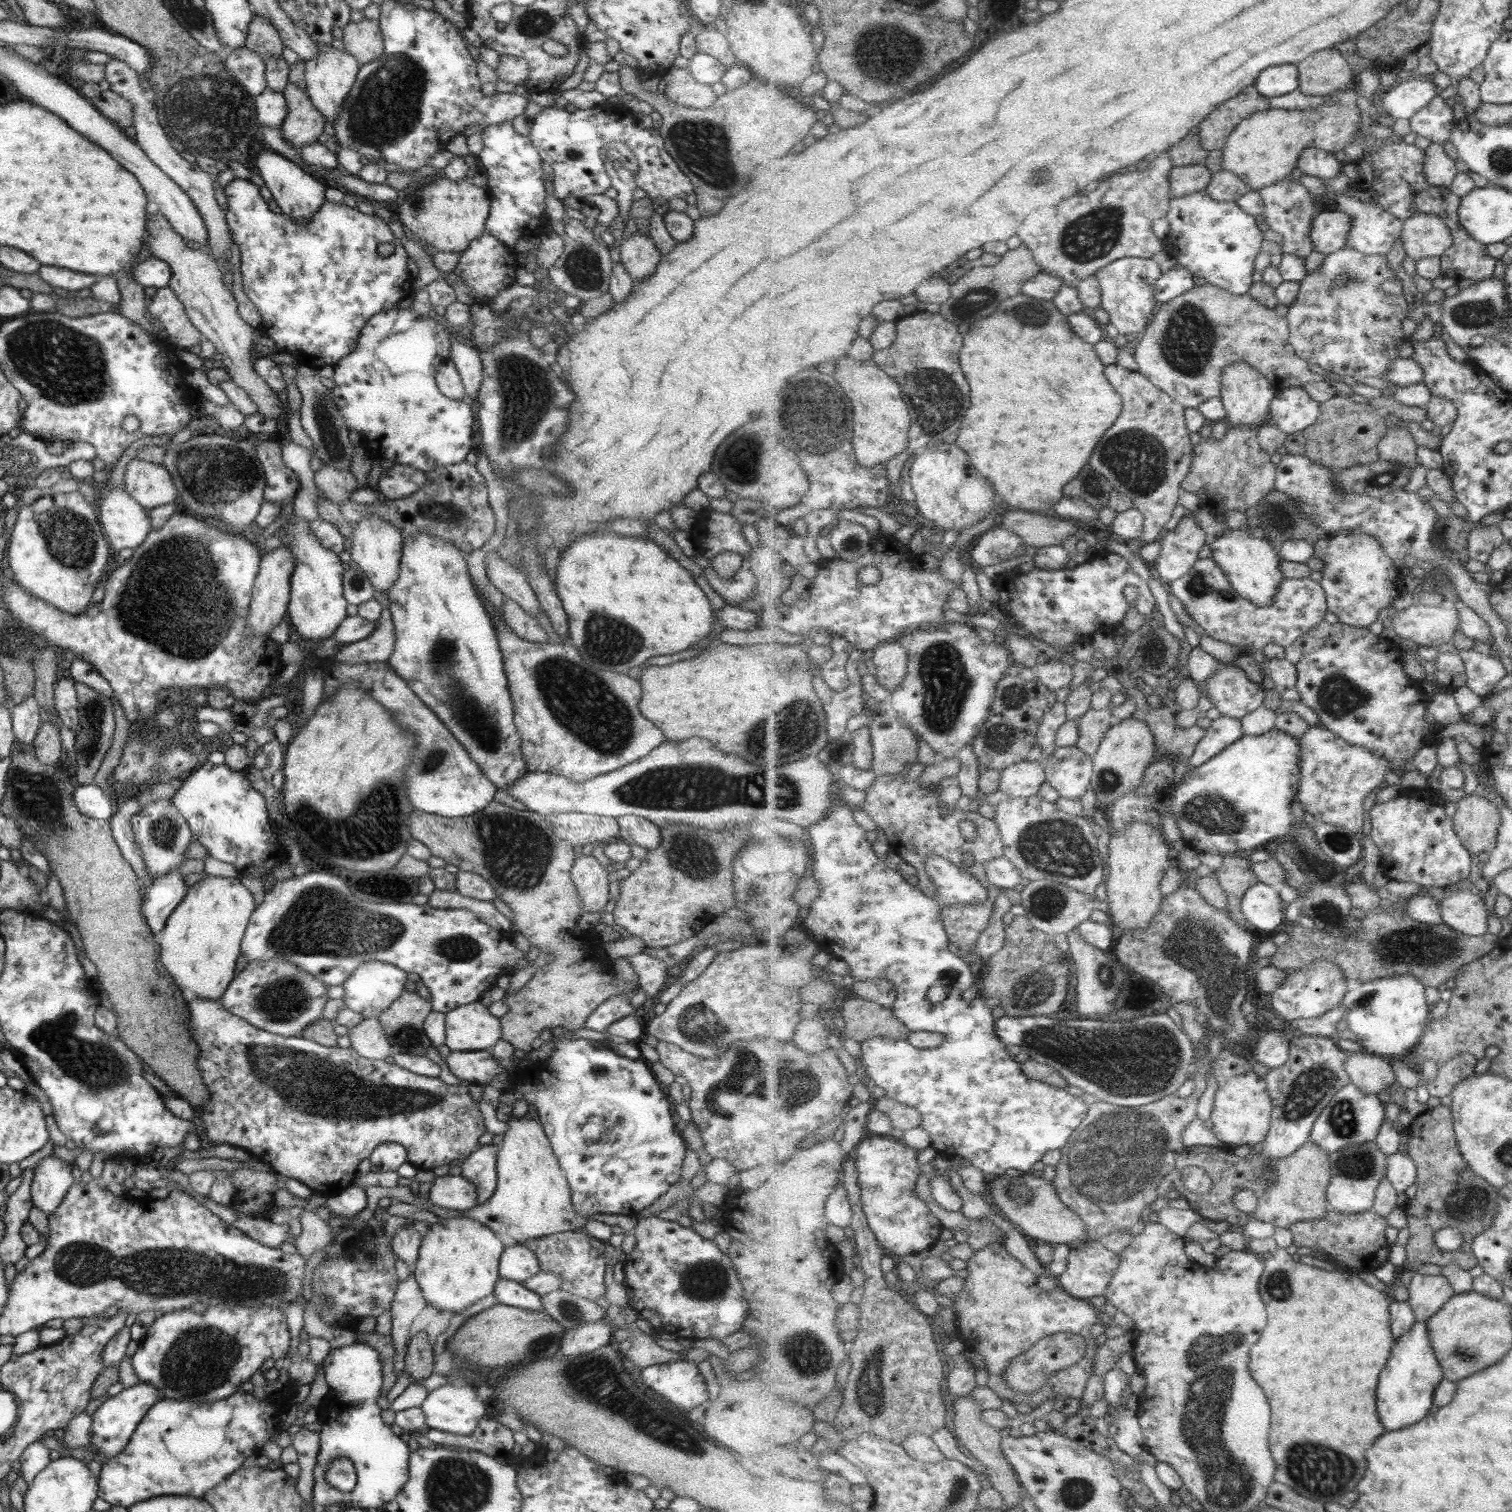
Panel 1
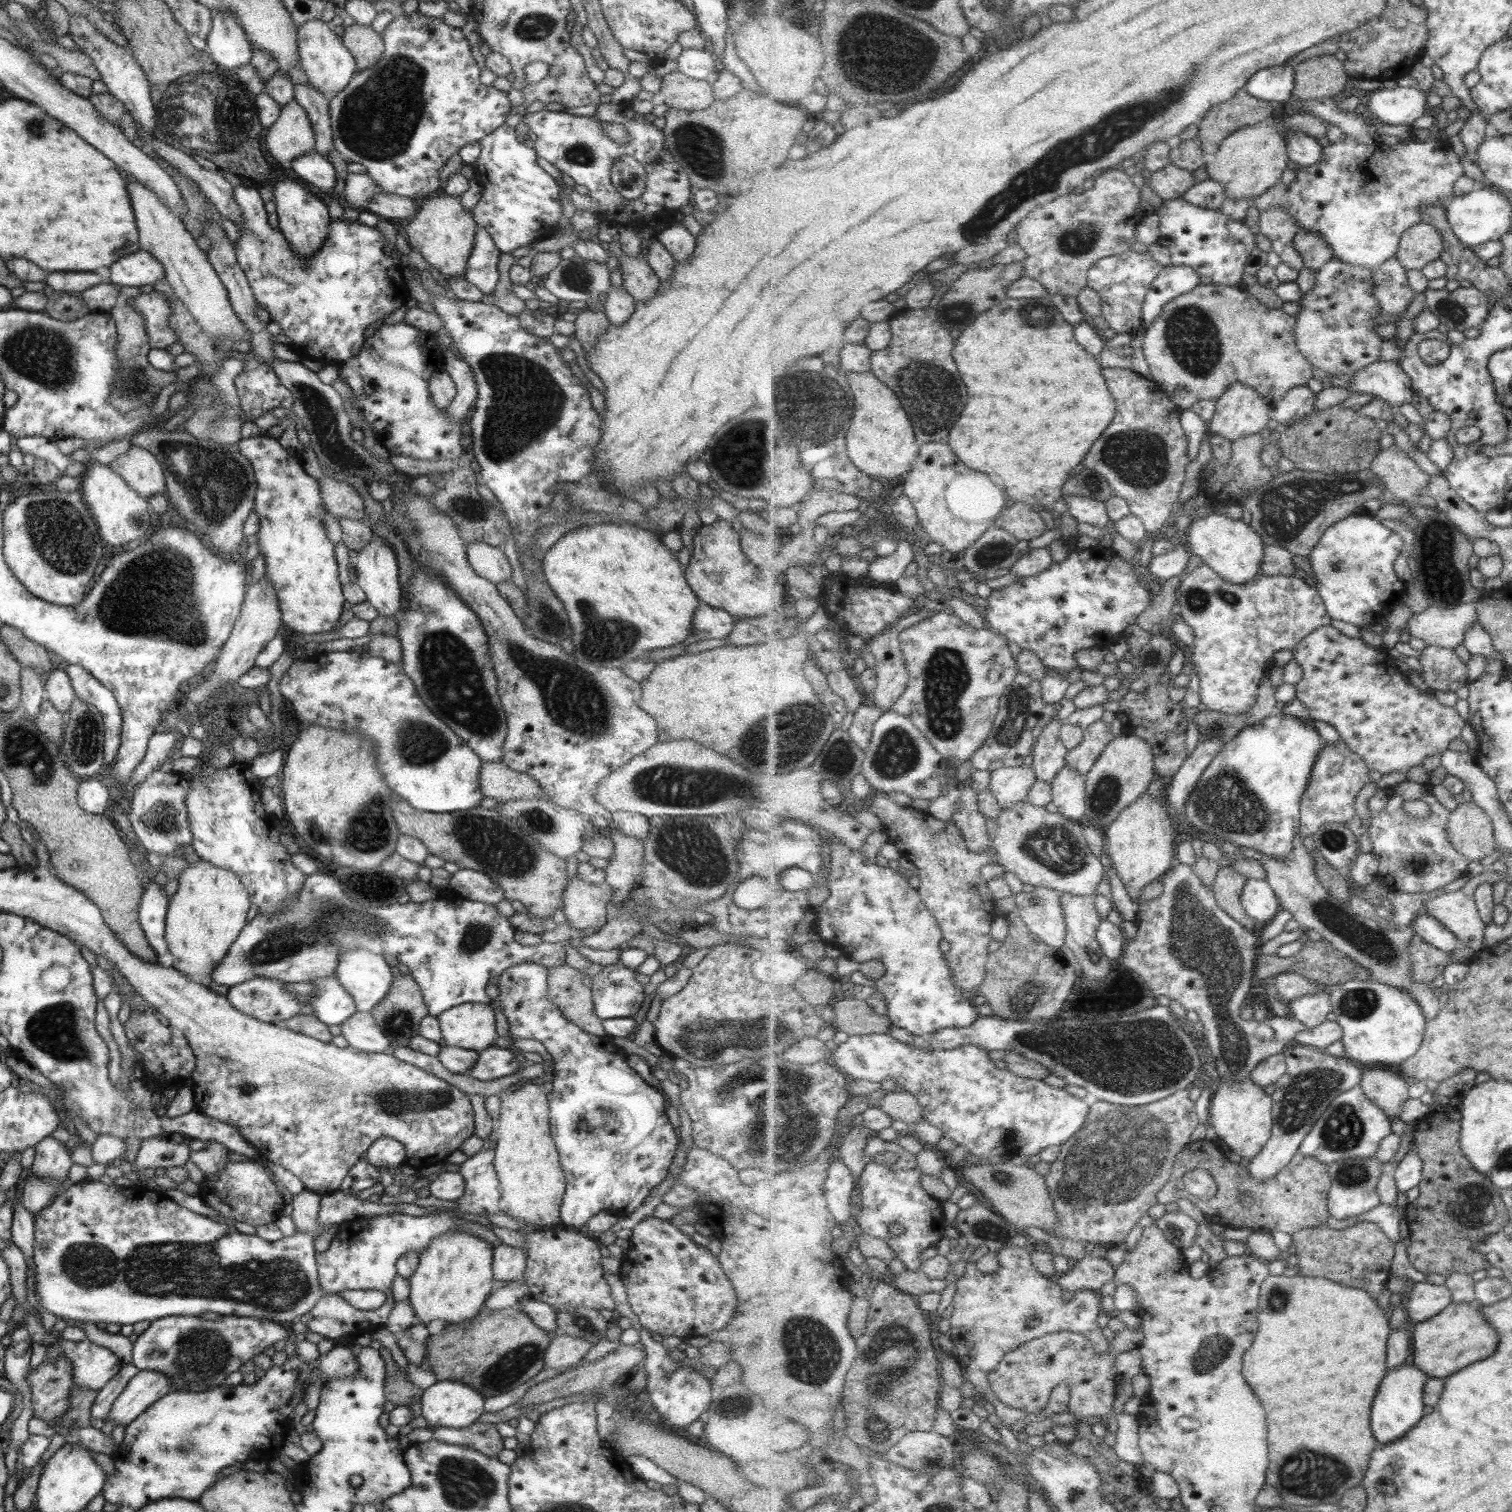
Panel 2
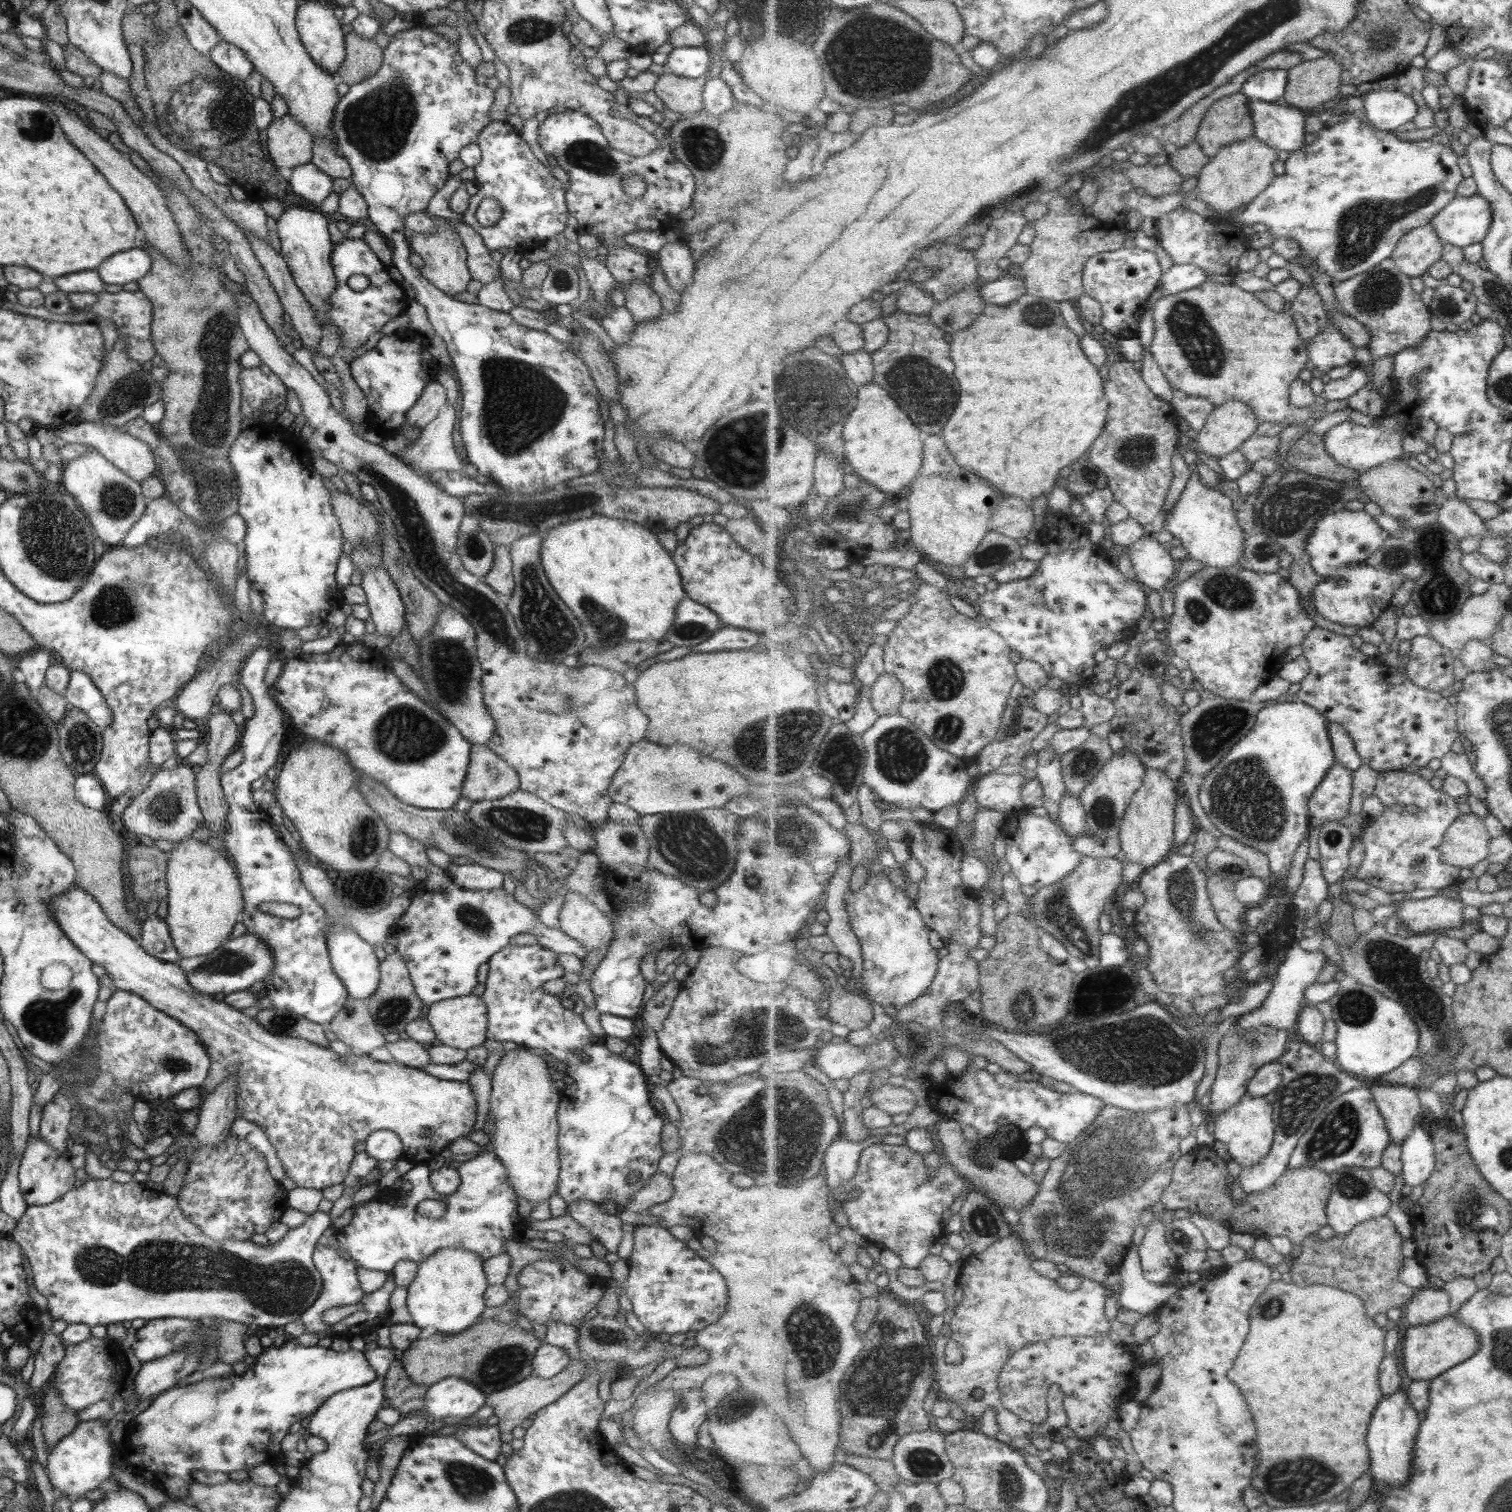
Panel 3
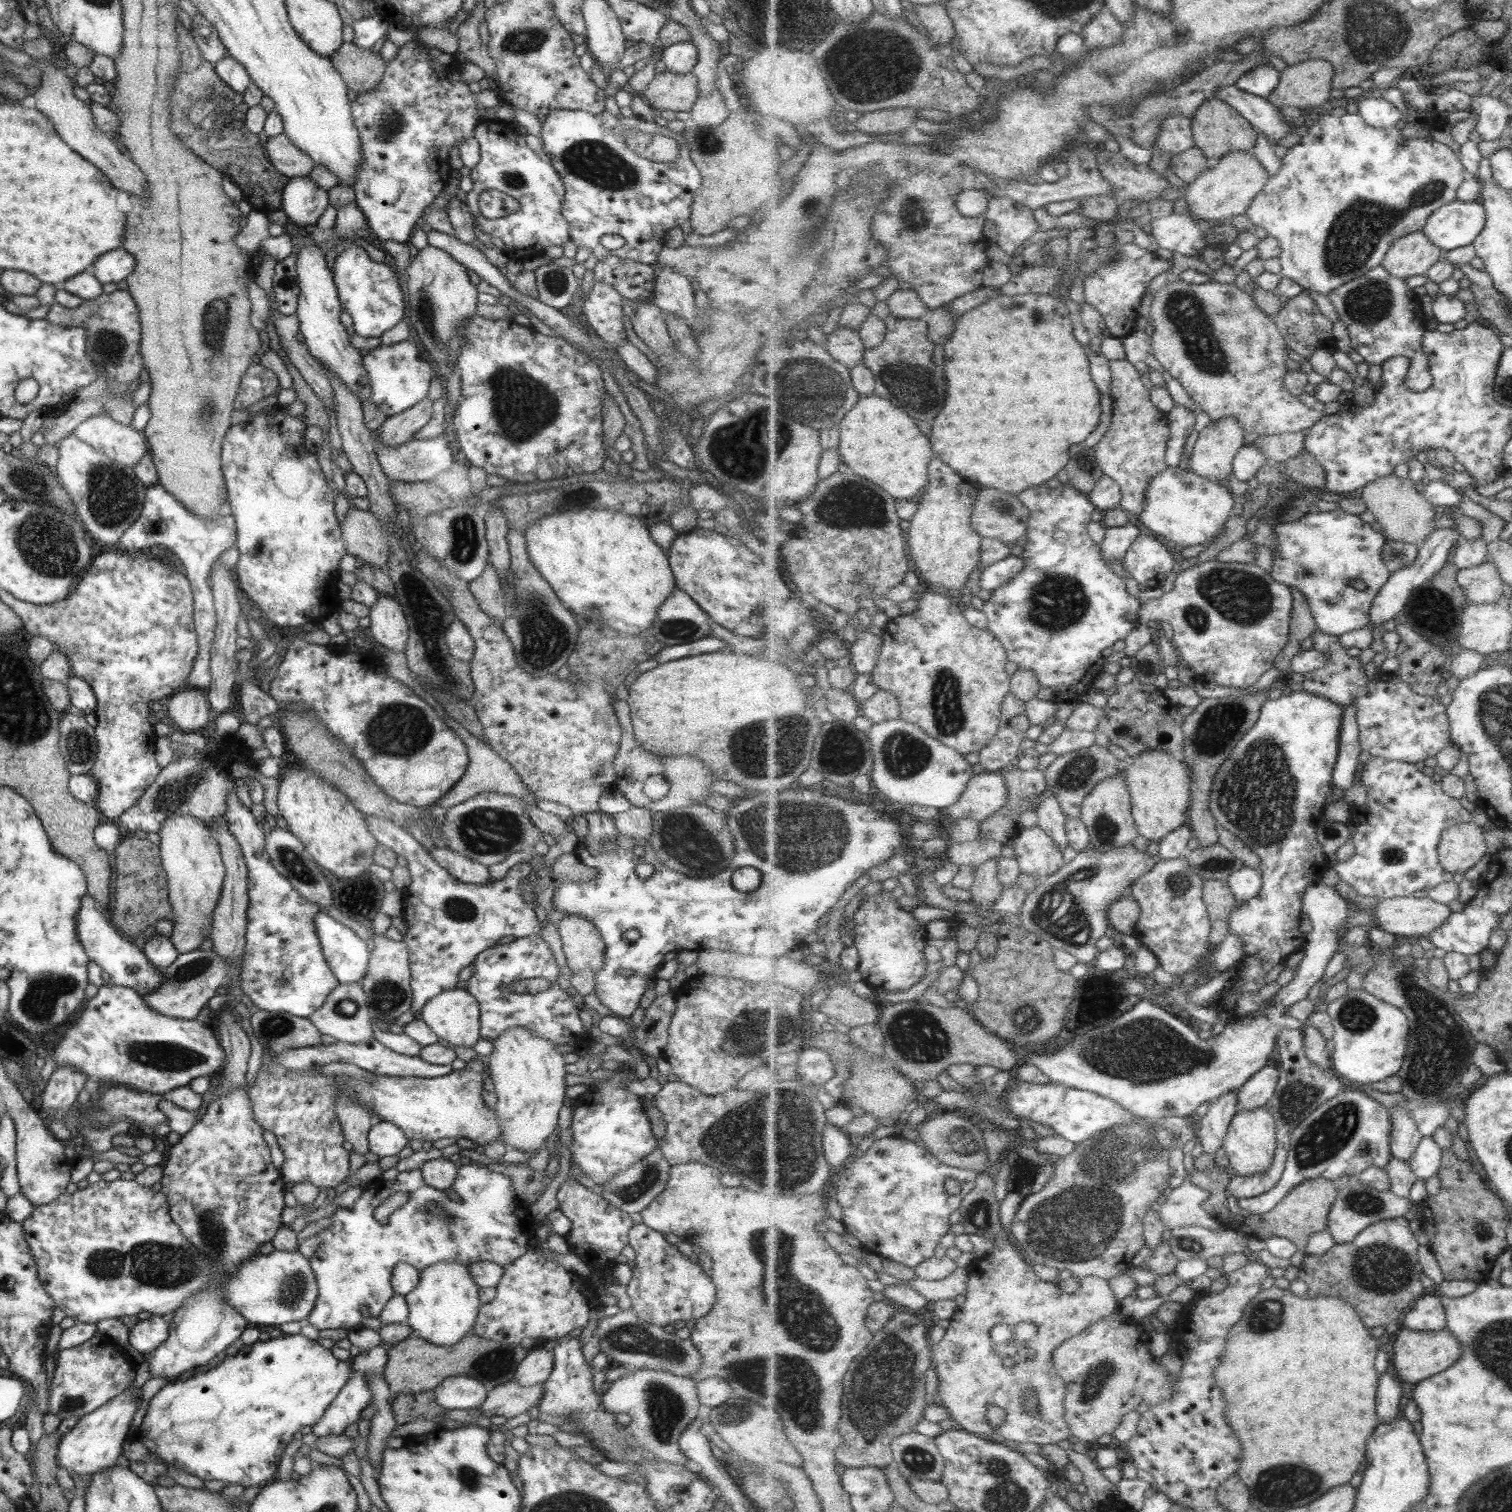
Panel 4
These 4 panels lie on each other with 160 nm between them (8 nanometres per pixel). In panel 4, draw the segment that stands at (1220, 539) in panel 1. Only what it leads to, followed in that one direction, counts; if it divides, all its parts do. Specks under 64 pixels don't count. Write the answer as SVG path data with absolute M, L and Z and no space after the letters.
M1179 466L1169 467L1152 478L1144 513L1139 516L1140 522L1158 537L1174 541L1183 547L1213 541L1223 533L1223 524L1232 515L1235 502L1231 494L1225 483L1203 478L1200 474Z

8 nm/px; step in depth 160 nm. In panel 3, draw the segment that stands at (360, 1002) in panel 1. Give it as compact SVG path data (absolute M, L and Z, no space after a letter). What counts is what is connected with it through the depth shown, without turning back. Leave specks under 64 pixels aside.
M349 928L331 932L325 939L326 949L332 971L340 978L347 994L351 998L366 999L377 986L379 978L378 962L373 947L354 934Z

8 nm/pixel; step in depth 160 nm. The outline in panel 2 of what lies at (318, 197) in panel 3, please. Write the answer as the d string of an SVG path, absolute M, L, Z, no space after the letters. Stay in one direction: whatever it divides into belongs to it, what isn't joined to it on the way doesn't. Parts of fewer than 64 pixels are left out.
M313 150L290 161L290 168L297 180L319 192L330 192L336 184L333 165Z

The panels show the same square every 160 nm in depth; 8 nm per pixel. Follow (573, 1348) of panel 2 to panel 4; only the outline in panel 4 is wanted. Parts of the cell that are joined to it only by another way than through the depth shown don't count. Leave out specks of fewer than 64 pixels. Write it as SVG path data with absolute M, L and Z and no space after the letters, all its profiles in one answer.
M530 1349L517 1364L512 1380L519 1386L540 1384L551 1372L552 1354L544 1349Z

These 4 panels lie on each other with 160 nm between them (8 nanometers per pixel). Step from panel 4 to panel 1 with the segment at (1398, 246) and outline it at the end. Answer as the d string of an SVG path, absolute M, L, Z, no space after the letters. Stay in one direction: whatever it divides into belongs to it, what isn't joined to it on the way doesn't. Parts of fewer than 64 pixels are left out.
M1425 213L1405 220L1400 238L1407 256L1416 262L1428 257L1443 257L1455 245L1453 232L1445 220Z

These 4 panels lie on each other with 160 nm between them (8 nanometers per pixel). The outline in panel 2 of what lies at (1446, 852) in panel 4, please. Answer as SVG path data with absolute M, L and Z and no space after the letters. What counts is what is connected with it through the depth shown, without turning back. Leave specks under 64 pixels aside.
M1474 801L1464 802L1452 811L1448 833L1453 846L1471 861L1479 861L1499 848L1492 819Z

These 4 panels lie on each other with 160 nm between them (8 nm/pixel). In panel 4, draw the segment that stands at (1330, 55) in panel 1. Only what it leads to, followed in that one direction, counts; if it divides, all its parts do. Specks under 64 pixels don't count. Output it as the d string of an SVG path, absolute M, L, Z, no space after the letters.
M1313 59L1288 65L1281 71L1275 92L1267 98L1275 106L1309 110L1331 99L1335 76L1335 67L1328 60Z

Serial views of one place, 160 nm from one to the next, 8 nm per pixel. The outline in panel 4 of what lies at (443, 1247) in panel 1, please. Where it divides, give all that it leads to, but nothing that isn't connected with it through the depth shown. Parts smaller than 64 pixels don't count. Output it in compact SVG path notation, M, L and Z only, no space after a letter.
M439 1262L423 1268L419 1283L409 1294L404 1296L408 1313L405 1324L411 1330L411 1336L419 1337L435 1346L451 1346L470 1334L474 1325L480 1302L478 1301L478 1286L469 1277L467 1266L455 1262Z

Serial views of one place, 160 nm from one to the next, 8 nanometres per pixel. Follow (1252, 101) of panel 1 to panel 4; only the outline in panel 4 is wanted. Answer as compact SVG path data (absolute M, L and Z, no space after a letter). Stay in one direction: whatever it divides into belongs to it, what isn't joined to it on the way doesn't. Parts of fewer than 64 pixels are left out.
M1216 96L1205 101L1200 109L1192 117L1192 129L1195 134L1196 146L1205 156L1214 163L1227 156L1234 150L1245 150L1251 152L1257 140L1257 128L1249 122L1248 118L1233 108L1228 102L1218 99Z

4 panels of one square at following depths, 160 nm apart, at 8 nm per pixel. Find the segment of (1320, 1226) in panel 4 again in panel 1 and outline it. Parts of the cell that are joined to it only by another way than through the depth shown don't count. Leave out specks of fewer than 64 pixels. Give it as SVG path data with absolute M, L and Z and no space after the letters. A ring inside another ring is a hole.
M1312 1141L1307 1142L1297 1150L1296 1154L1283 1160L1267 1159L1263 1152L1239 1158L1239 1156L1233 1156L1231 1147L1235 1149L1231 1145L1225 1150L1211 1146L1185 1148L1177 1158L1175 1170L1160 1182L1158 1197L1167 1197L1171 1188L1174 1188L1186 1204L1195 1209L1200 1216L1217 1222L1225 1220L1237 1226L1245 1226L1247 1222L1255 1218L1273 1223L1276 1227L1290 1228L1296 1222L1319 1220L1327 1216L1330 1211L1328 1186L1332 1181L1332 1160L1329 1154L1317 1144ZM1187 1166L1203 1168L1209 1174L1213 1181L1209 1193L1197 1195L1188 1190L1183 1182L1183 1168ZM1245 1189L1253 1192L1258 1200L1253 1214L1249 1214L1252 1218L1233 1206L1233 1195Z

